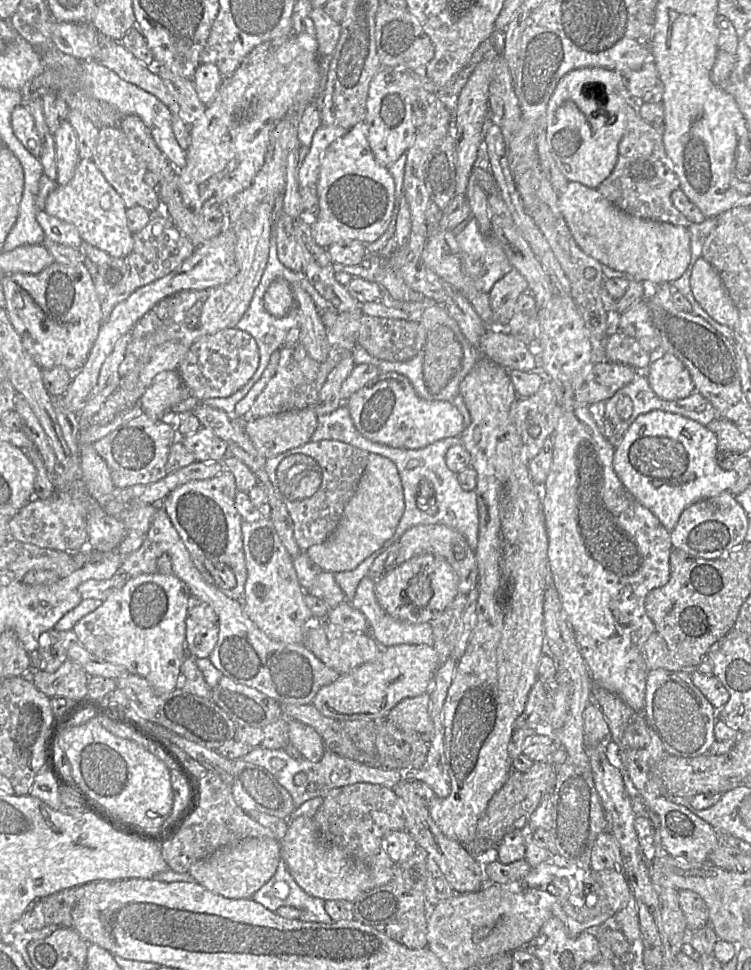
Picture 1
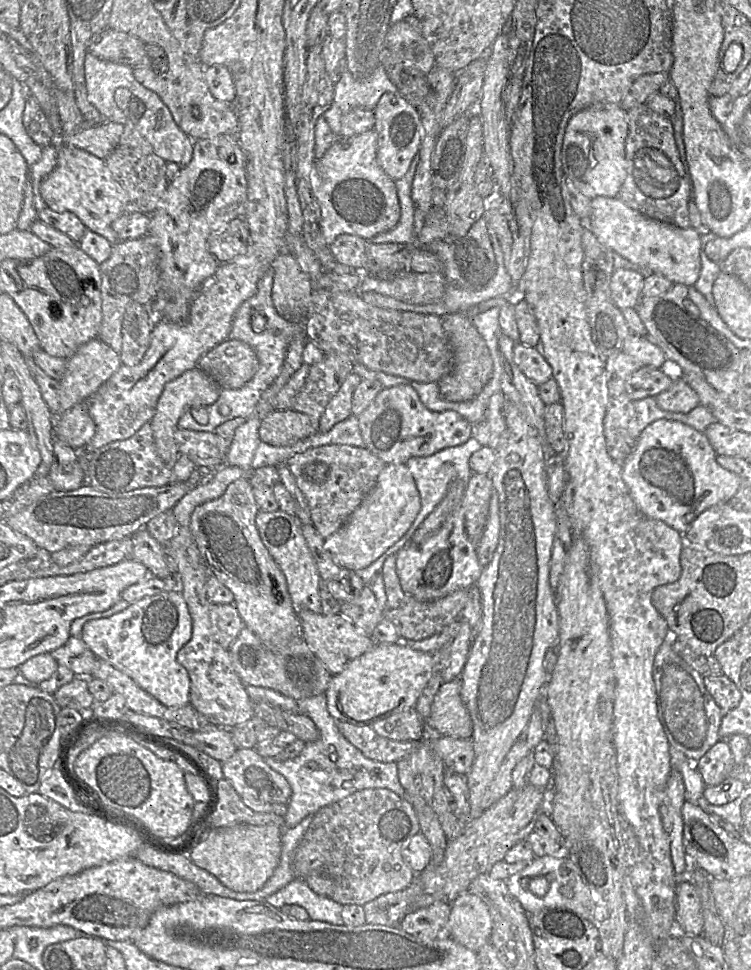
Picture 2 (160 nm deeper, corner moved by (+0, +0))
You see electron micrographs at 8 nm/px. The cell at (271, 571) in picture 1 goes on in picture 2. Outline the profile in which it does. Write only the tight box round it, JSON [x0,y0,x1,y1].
[255,509,322,613]

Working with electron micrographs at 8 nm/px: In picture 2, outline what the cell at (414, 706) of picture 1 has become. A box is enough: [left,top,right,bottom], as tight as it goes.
[425,677,473,739]

